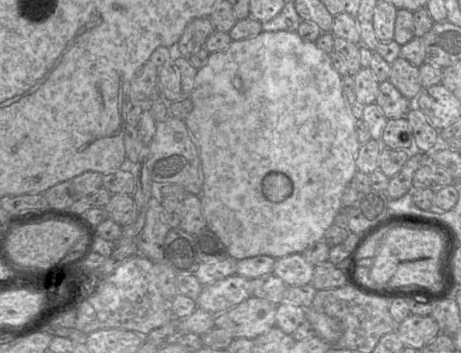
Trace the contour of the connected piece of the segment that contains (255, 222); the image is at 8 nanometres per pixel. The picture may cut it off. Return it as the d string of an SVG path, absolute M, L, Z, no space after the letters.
M262 31L252 38L232 40L228 48L210 53L207 63L198 69L190 99L193 108L184 121L199 150L203 171L200 194L202 211L206 227L218 236L226 247L228 256L233 260L255 256L278 259L291 254L303 254L314 243L323 240L342 206L344 190L357 171L356 156L361 145L356 132L357 119L346 103L342 76L333 67L329 53L293 31Z

